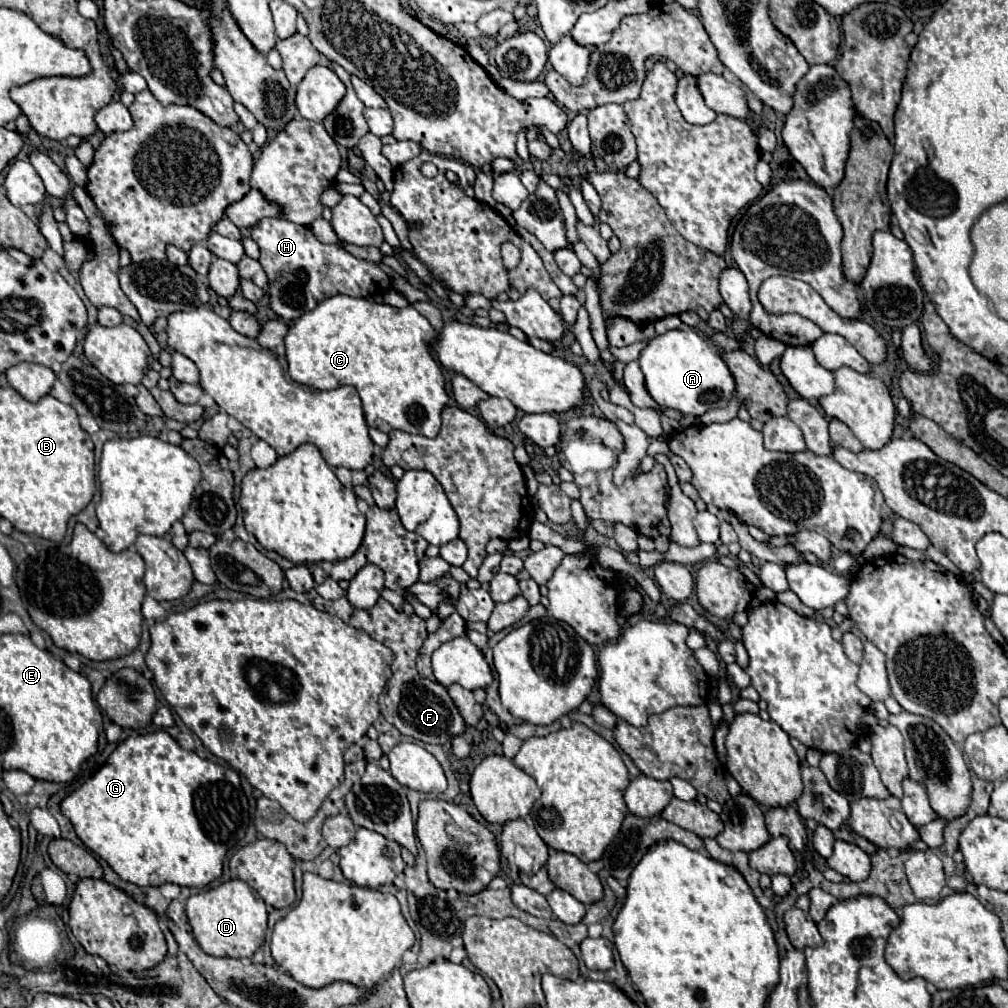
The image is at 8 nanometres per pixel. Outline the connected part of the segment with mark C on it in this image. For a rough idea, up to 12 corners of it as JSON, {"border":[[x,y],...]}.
{"border":[[335,295],[289,375],[357,389],[369,427],[435,437],[449,397],[411,305]]}

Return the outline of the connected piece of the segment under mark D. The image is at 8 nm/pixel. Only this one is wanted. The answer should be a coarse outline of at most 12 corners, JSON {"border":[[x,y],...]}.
{"border":[[231,879],[191,895],[185,915],[213,957],[253,957],[265,901]]}

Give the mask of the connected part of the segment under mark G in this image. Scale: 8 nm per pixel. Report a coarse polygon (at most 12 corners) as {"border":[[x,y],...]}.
{"border":[[167,731],[61,801],[129,883],[205,887],[245,837],[237,771]]}

